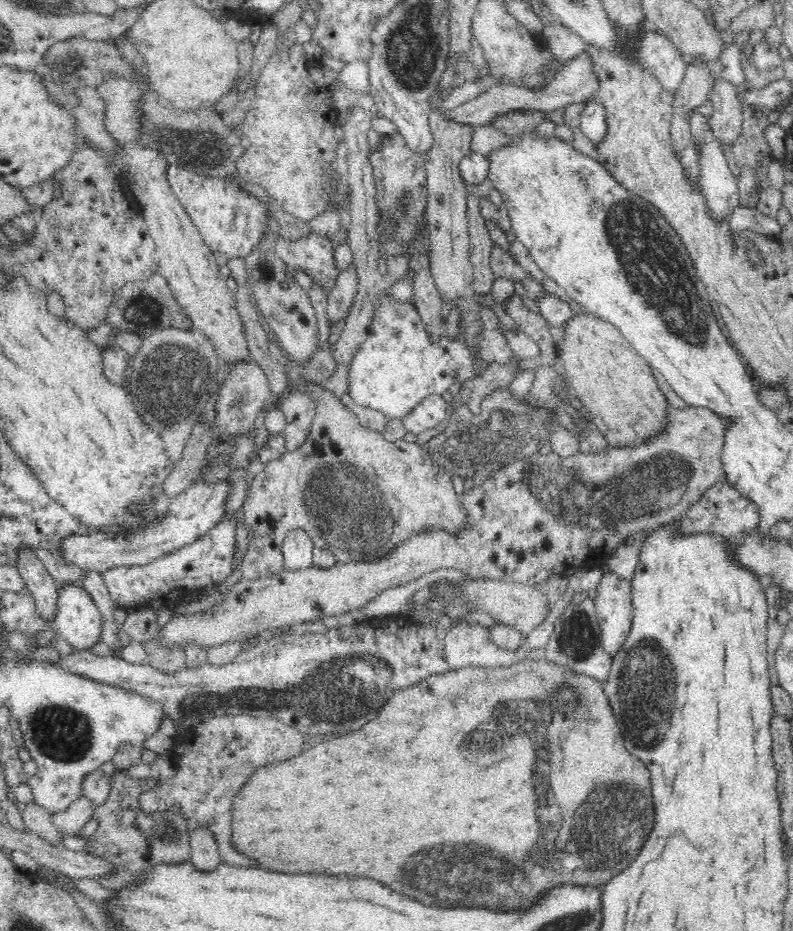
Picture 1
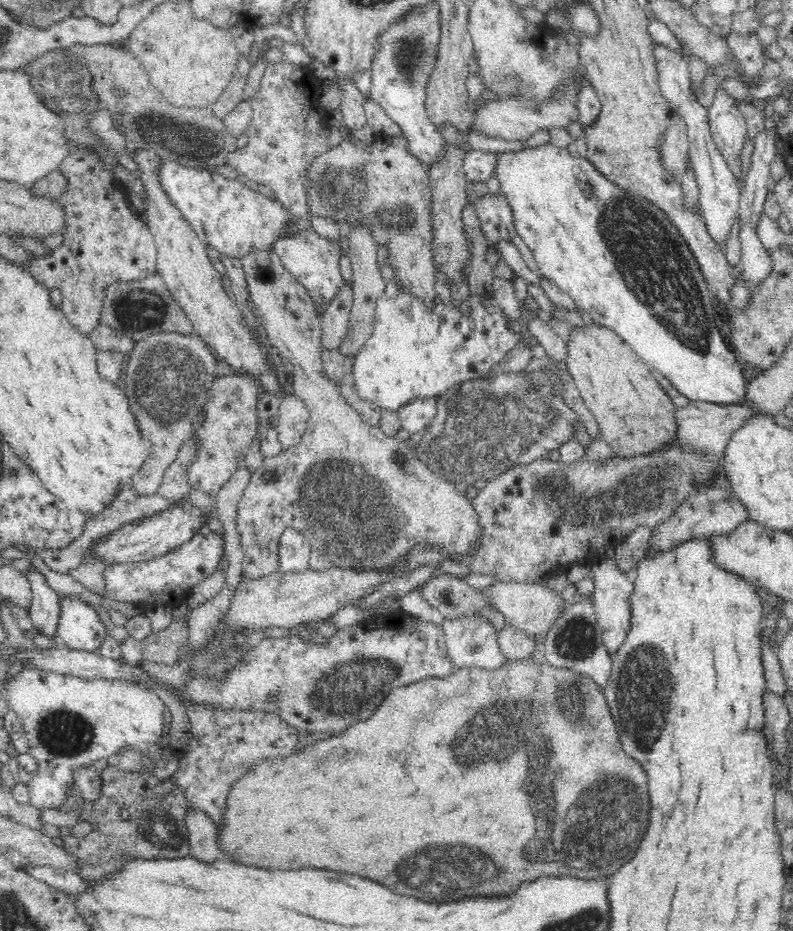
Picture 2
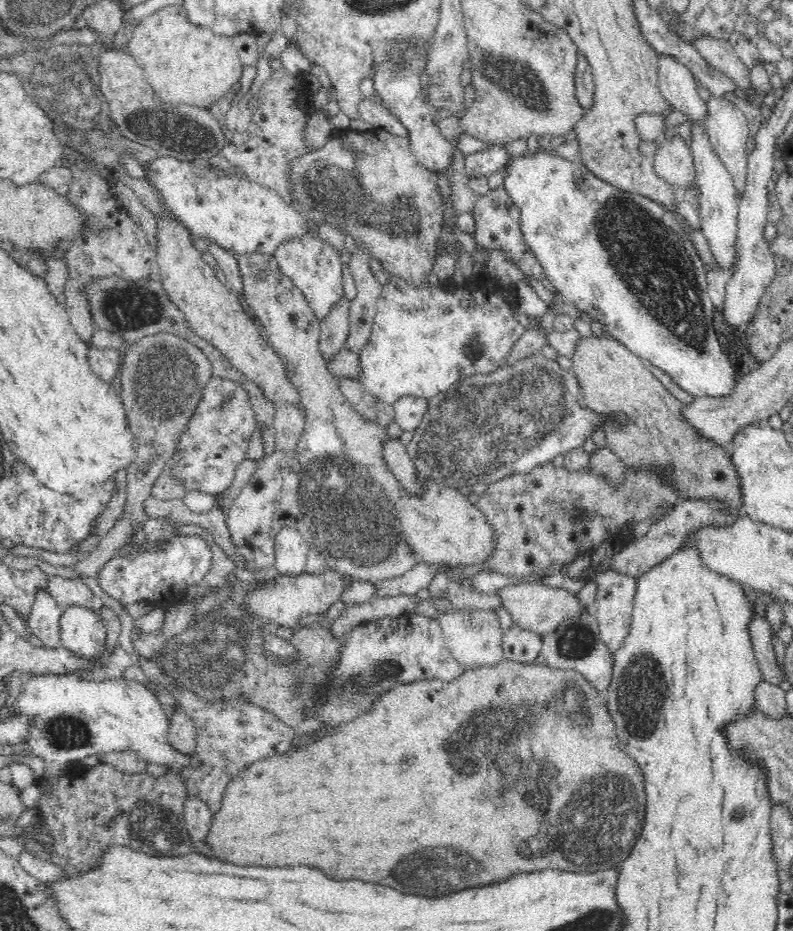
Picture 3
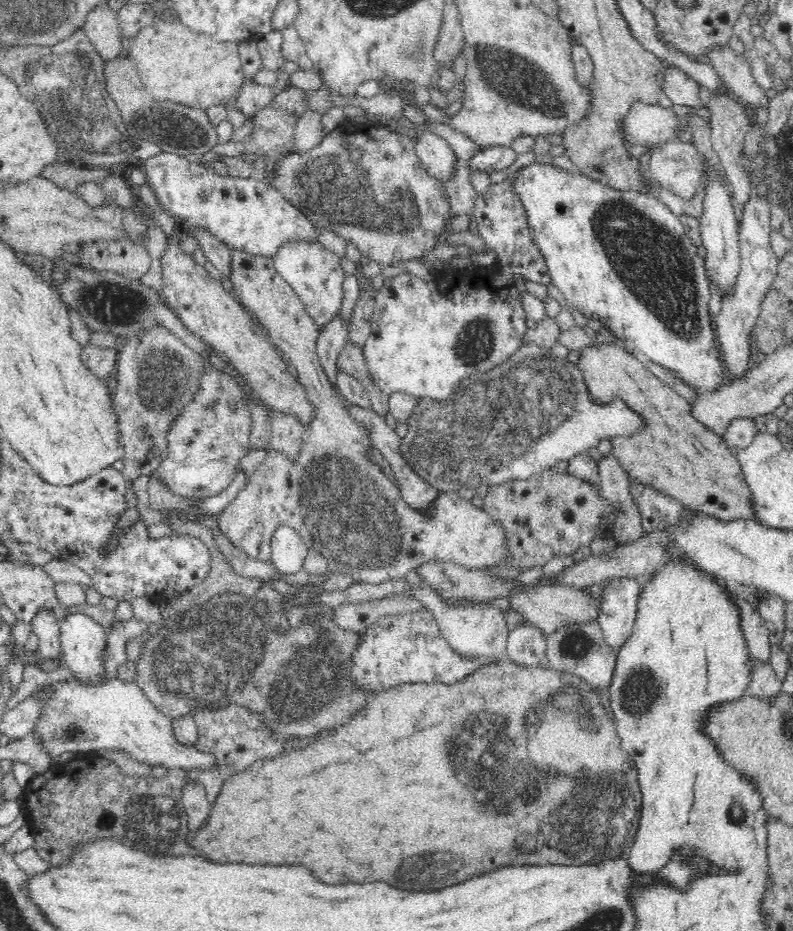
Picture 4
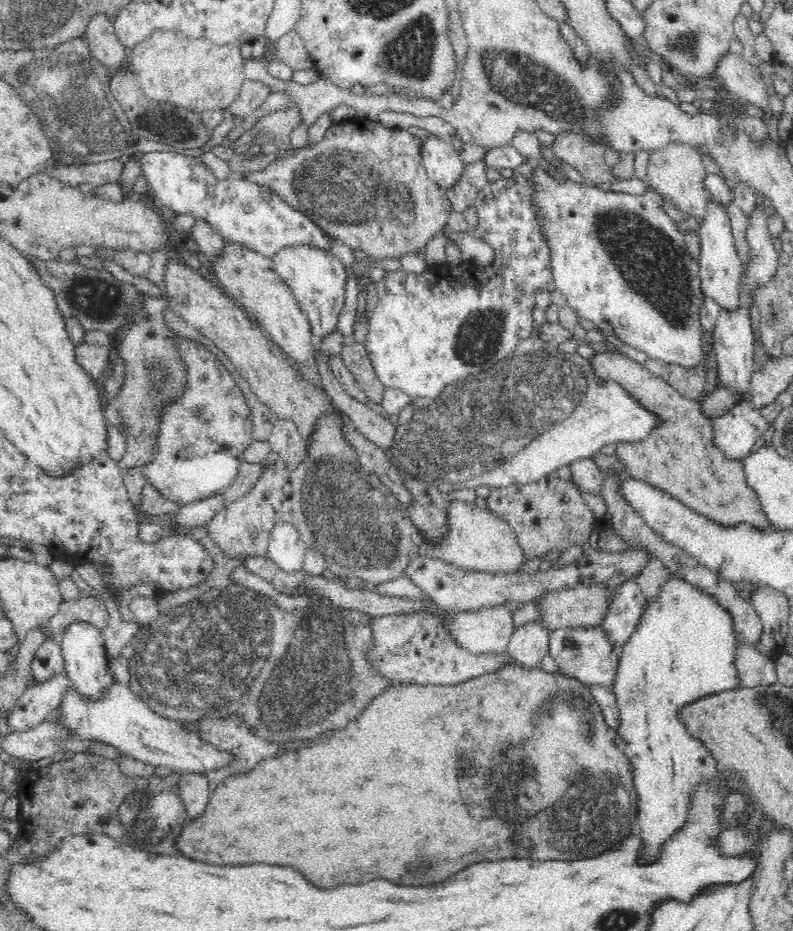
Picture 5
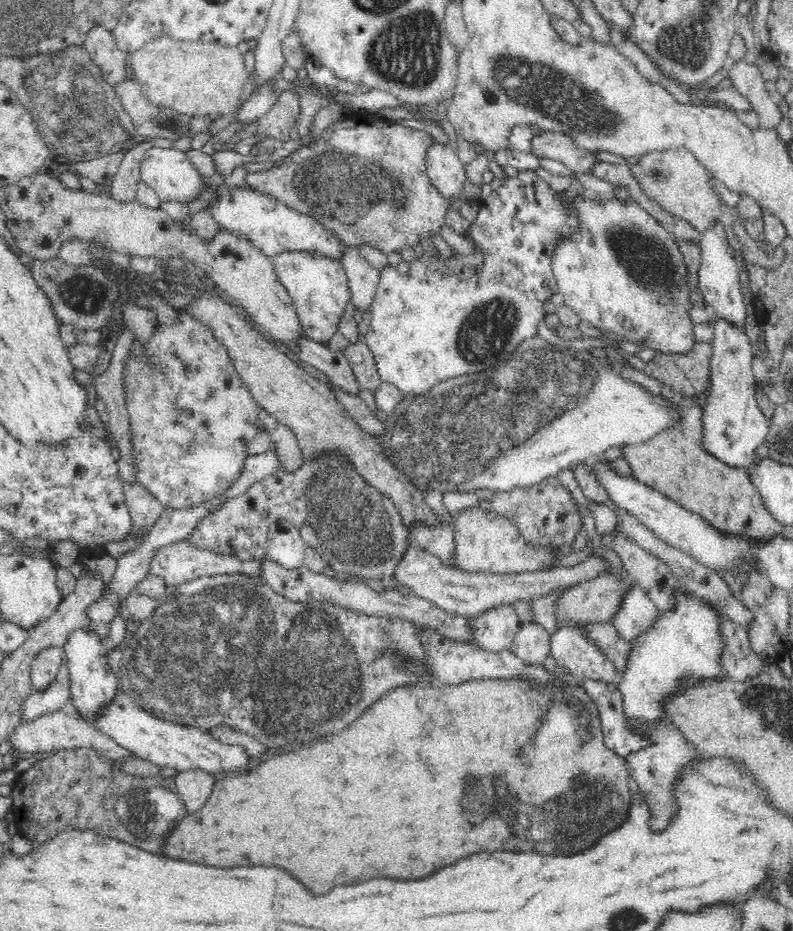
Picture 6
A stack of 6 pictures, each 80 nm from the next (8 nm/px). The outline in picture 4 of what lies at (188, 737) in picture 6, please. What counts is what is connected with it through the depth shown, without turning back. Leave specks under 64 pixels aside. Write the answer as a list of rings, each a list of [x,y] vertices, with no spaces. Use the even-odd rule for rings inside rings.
[[[116,676],[91,684],[76,678],[44,684],[31,696],[34,695],[42,708],[32,732],[48,753],[52,766],[60,764],[59,758],[66,752],[88,757],[102,748],[120,748],[136,760],[184,770],[210,768],[216,762],[212,755],[196,749],[195,745],[186,746],[175,740],[172,718],[156,708],[138,682],[124,682]]]

